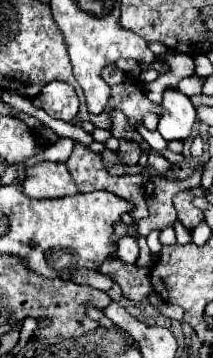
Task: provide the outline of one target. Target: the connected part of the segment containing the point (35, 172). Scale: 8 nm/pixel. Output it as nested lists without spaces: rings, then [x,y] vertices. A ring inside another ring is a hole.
[[[40,162],[30,166],[22,192],[30,198],[62,198],[76,194],[78,188],[70,178],[66,164],[62,162]]]

